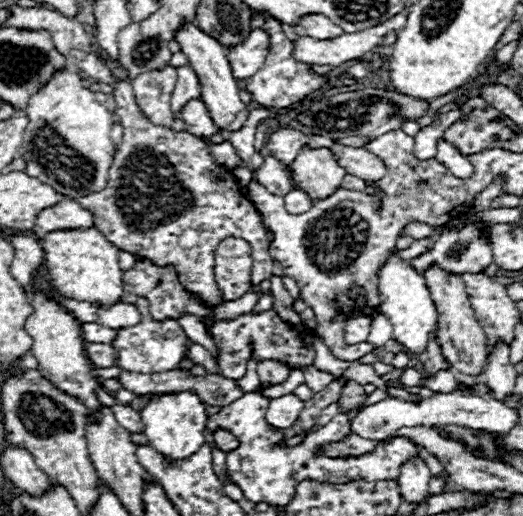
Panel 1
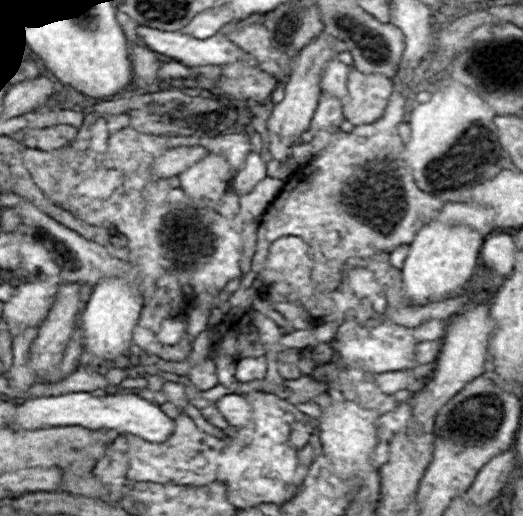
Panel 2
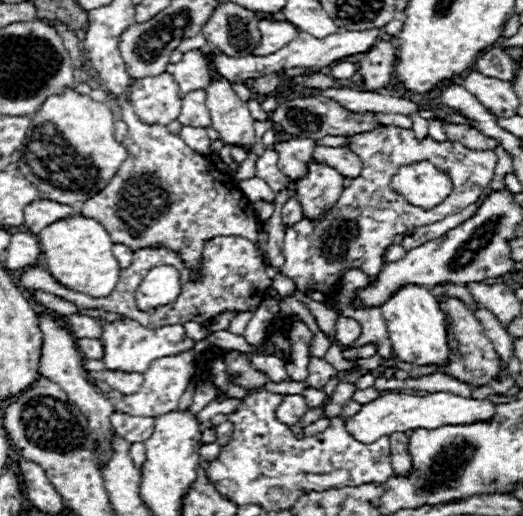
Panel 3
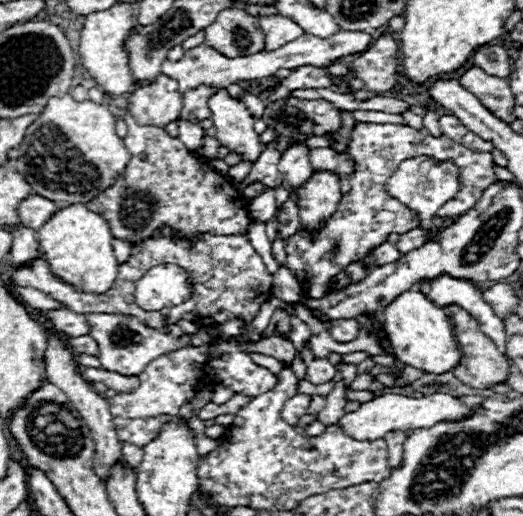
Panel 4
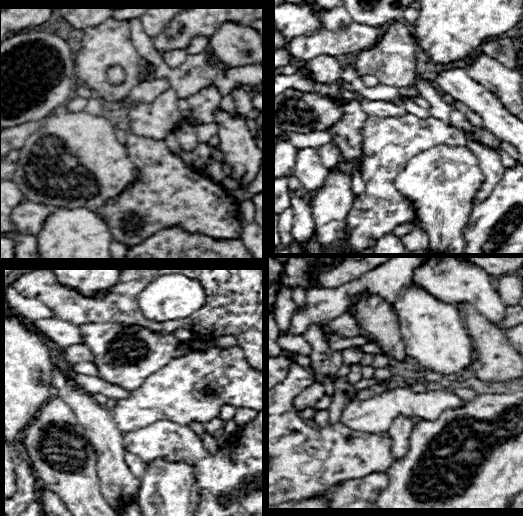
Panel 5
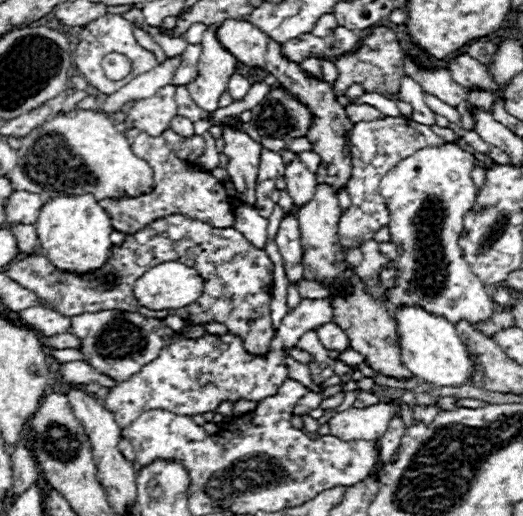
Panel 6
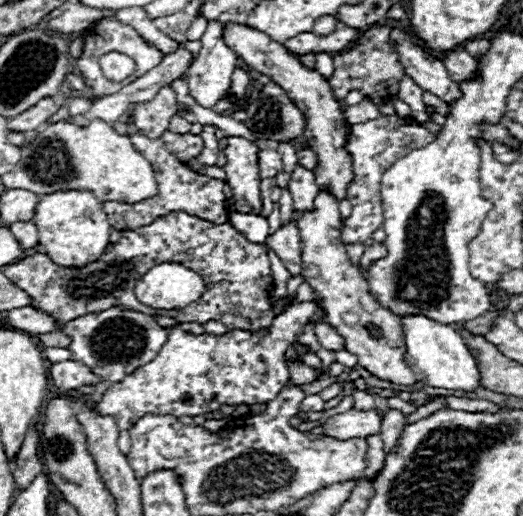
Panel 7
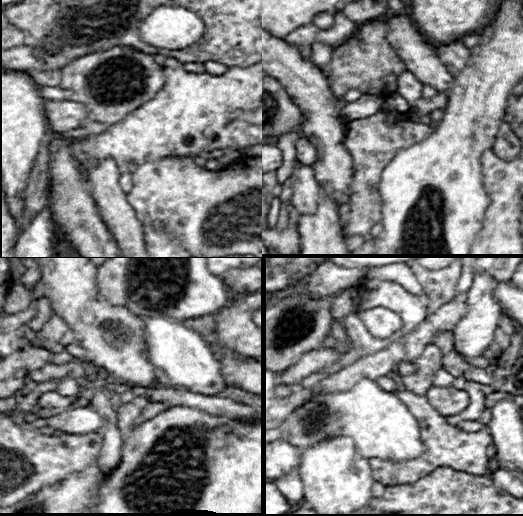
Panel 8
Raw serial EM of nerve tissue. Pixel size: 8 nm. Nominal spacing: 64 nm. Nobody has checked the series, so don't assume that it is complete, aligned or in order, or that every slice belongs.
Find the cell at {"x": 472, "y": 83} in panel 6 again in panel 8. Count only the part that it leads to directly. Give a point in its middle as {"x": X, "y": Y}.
{"x": 455, "y": 54}

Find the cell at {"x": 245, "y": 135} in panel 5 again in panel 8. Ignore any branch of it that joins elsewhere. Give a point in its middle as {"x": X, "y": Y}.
{"x": 510, "y": 437}

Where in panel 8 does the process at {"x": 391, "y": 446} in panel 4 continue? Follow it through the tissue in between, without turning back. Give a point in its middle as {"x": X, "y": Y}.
{"x": 129, "y": 411}

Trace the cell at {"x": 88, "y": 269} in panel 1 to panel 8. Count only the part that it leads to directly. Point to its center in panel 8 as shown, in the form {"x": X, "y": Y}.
{"x": 337, "y": 482}

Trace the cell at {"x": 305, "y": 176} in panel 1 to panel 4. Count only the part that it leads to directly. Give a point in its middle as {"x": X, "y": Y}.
{"x": 320, "y": 197}

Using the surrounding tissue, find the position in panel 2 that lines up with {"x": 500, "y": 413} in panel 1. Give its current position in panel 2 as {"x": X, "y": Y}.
{"x": 22, "y": 413}

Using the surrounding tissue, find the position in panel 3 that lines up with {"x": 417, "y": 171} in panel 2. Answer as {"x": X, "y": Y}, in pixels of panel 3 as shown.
{"x": 105, "y": 171}

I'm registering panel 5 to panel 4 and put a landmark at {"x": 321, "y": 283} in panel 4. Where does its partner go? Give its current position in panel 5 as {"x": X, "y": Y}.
{"x": 328, "y": 275}

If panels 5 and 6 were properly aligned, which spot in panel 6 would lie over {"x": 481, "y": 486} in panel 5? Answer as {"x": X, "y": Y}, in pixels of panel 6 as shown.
{"x": 474, "y": 494}

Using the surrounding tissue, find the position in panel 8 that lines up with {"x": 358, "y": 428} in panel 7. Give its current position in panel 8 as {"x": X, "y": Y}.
{"x": 95, "y": 424}

